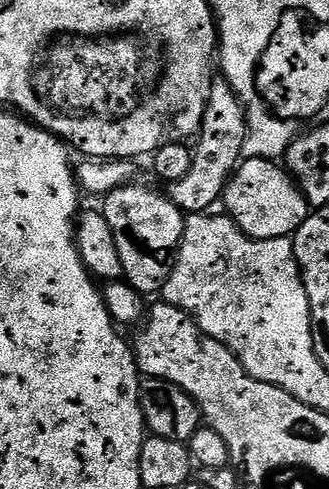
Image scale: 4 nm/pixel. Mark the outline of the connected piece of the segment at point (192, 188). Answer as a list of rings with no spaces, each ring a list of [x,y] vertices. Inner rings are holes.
[[[224,79],[214,80],[209,96],[209,106],[201,124],[199,140],[193,149],[193,166],[183,179],[168,186],[167,196],[176,203],[182,213],[205,213],[215,199],[225,196],[229,178],[243,160],[245,140],[249,137],[249,123],[245,115],[245,106],[237,92]]]

